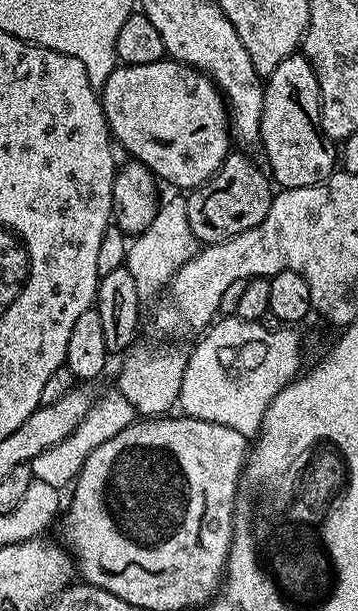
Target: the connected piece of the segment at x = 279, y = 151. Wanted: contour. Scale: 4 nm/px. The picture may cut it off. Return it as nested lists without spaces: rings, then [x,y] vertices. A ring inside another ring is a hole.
[[[303,54],[286,58],[276,67],[274,74],[266,77],[259,147],[264,148],[271,179],[281,189],[322,184],[337,171],[337,149],[320,125],[318,78]]]

